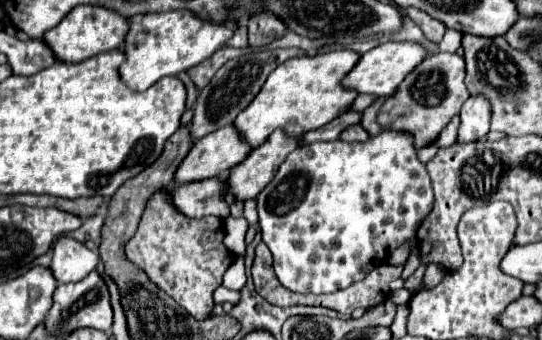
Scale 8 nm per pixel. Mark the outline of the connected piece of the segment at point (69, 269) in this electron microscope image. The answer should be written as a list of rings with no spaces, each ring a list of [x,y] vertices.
[[[58,236],[52,254],[52,274],[58,282],[78,282],[86,278],[98,264],[98,252],[72,236]]]

